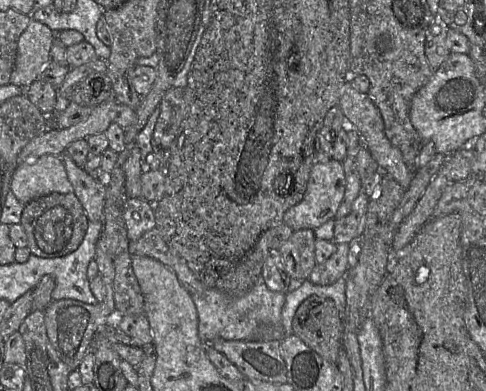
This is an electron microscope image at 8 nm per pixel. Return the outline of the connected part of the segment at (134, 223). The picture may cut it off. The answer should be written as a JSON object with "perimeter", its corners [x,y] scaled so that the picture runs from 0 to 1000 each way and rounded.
{"perimeter":[[[263,506],[255,527],[255,563],[267,616],[280,616],[321,583],[317,527],[292,506]]]}

